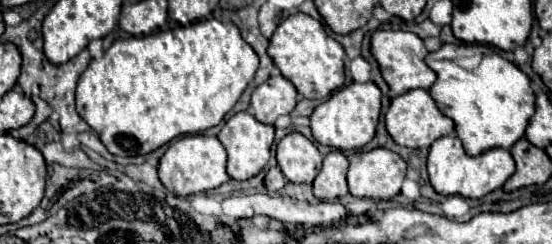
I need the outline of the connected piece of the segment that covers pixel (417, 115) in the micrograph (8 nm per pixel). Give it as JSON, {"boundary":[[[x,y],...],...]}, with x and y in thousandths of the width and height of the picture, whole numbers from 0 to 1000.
{"boundary":[[[745,365],[745,373],[730,381],[730,389],[719,389],[708,414],[705,455],[697,471],[697,520],[701,520],[705,553],[712,561],[712,578],[719,594],[730,594],[730,602],[741,602],[741,611],[777,602],[795,561],[824,545],[824,512],[817,504],[817,488],[810,488],[788,439],[788,414],[781,406],[781,389],[774,389],[770,365]]]}

